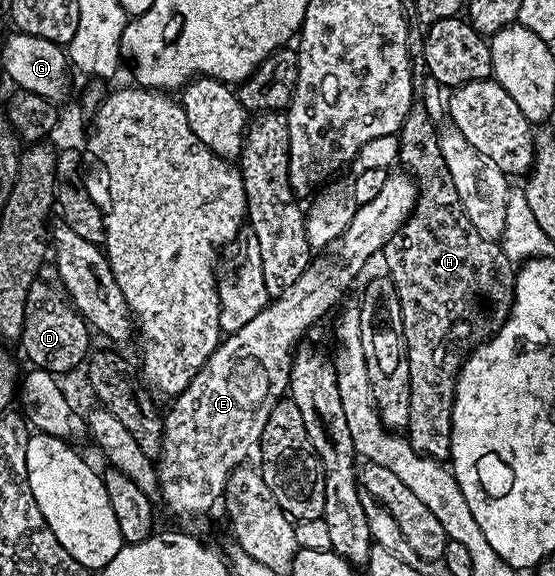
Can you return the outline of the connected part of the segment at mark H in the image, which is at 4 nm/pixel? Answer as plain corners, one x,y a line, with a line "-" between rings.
415,102
408,117
404,117
398,130
398,159
407,175
414,180
418,196
406,224
386,243
386,267
388,277
394,283
400,297
400,317
404,321
404,341
408,357
408,377
410,378
410,425
408,438
416,450
431,459
446,461
452,449
452,405
454,386
458,380
458,370
470,352
487,339
492,338
504,325
510,315
514,300
514,276
516,265
504,253
501,242
476,233
472,221
460,205
460,193
452,185
452,173
440,153
439,128
422,102

